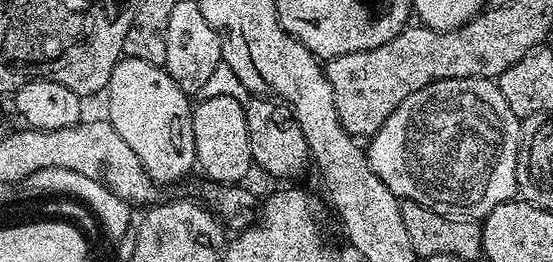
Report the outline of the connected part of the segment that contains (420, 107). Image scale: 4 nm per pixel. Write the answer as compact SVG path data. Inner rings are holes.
M473 76L472 78L456 78L455 80L437 80L420 90L416 90L416 94L404 98L404 102L400 102L400 106L396 106L396 110L392 110L389 118L382 123L380 130L369 137L368 155L372 170L376 170L380 182L384 182L384 186L388 186L388 190L392 190L392 194L397 196L399 201L420 202L420 206L424 206L441 216L484 218L489 212L496 210L496 206L515 199L518 192L518 170L520 167L518 163L519 143L520 118L516 114L512 114L512 106L508 106L508 102L504 102L504 94L498 89L497 83L490 78Z

